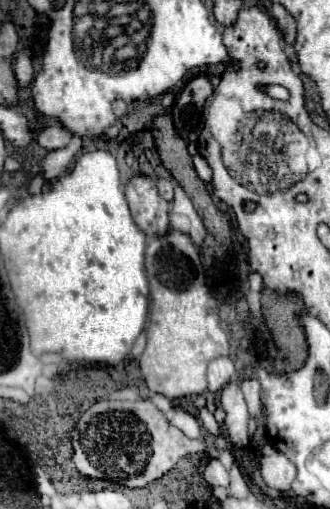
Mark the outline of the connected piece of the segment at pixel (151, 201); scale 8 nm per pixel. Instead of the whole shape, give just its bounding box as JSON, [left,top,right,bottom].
[125,174,169,236]

